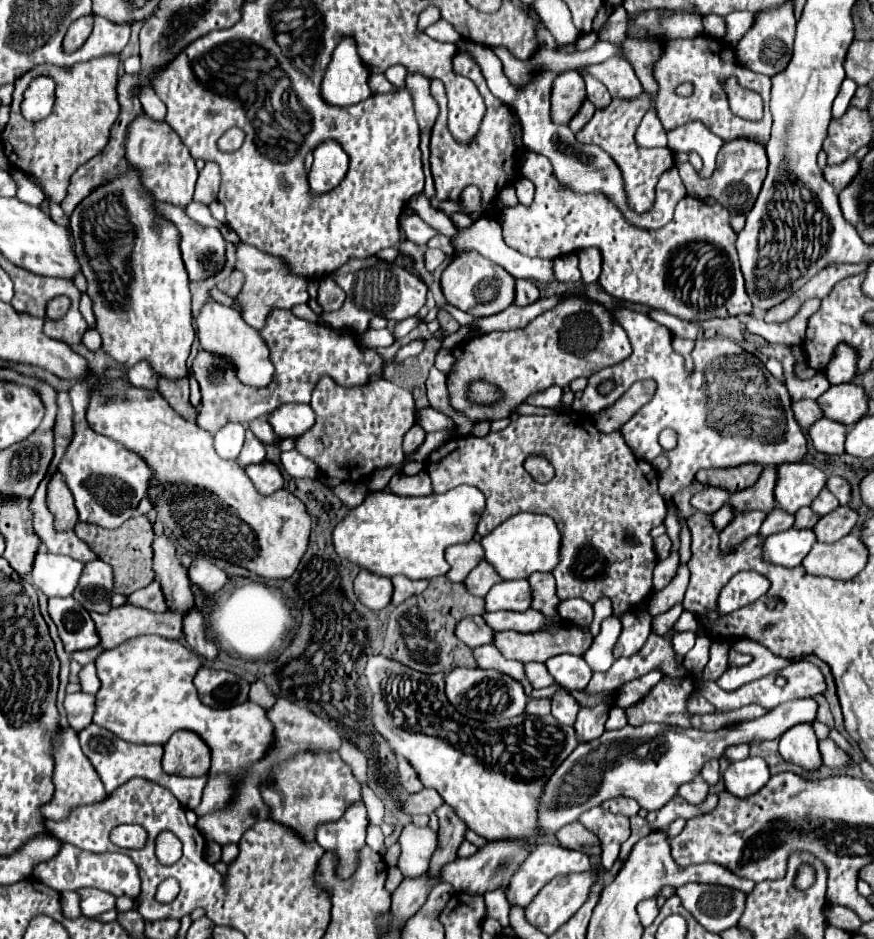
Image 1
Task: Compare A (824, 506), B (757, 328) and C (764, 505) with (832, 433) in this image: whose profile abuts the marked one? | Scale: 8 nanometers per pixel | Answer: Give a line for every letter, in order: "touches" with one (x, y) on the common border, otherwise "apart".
A: apart
B: apart
C: apart

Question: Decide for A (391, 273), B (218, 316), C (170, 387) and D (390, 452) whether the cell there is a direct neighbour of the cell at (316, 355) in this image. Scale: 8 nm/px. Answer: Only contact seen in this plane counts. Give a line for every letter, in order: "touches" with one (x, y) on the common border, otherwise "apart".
A: touches (337, 328)
B: touches (234, 365)
C: touches (197, 415)
D: touches (340, 384)

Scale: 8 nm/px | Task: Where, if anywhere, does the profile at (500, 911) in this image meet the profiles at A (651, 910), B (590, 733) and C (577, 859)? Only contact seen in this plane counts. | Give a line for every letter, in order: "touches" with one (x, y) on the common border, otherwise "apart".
A: apart
B: apart
C: touches (507, 899)

